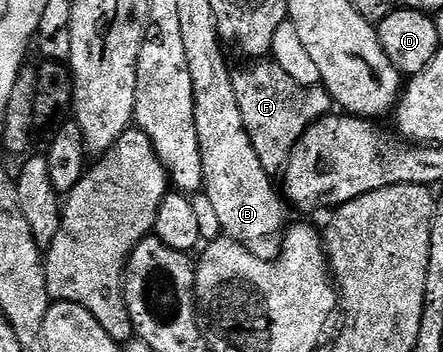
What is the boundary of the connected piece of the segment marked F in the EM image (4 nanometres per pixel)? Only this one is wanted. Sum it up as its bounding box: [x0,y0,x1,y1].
[234,60,334,172]

